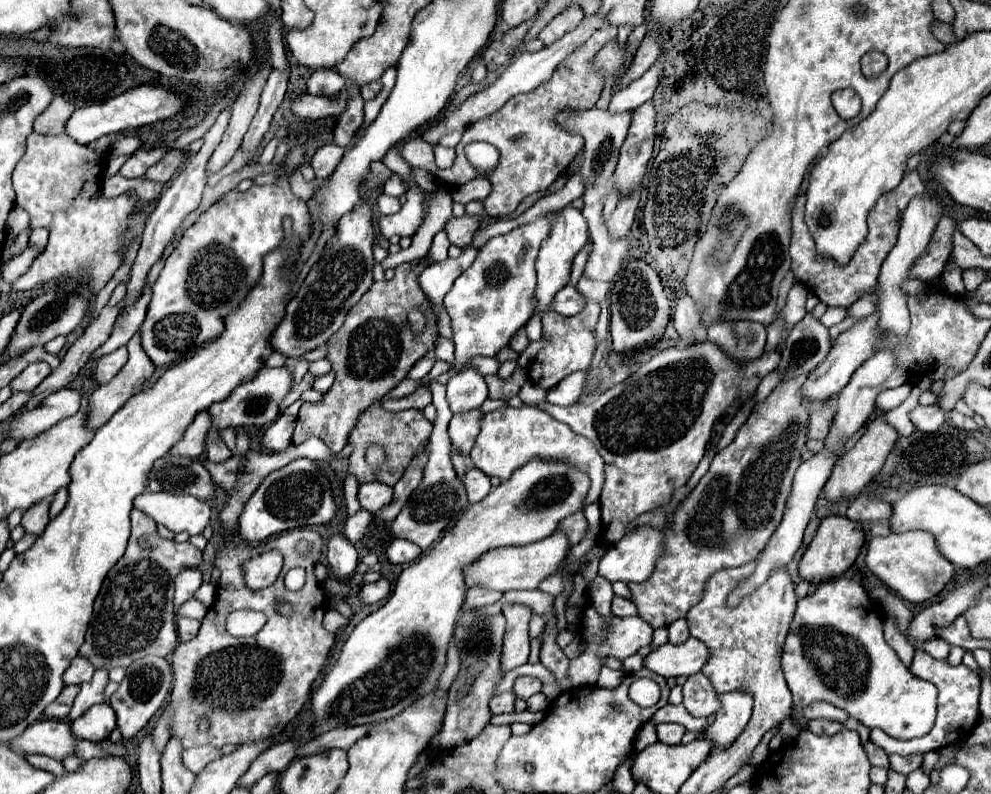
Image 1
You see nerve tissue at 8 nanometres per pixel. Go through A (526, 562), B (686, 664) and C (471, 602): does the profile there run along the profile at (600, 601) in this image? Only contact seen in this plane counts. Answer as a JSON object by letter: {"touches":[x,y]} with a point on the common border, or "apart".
{"A":"apart","B":"apart","C":"apart"}

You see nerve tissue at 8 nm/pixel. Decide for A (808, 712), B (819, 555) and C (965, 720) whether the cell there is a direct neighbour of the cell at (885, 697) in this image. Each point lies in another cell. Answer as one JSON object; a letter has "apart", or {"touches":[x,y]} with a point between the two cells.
{"A":{"touches":[828,703]},"B":{"touches":[831,579]},"C":{"touches":[935,711]}}

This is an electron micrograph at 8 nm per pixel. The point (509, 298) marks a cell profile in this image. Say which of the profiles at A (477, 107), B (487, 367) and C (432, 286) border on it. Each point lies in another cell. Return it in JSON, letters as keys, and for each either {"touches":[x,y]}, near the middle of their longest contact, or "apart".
{"A":"apart","B":{"touches":[479,356]},"C":{"touches":[458,276]}}

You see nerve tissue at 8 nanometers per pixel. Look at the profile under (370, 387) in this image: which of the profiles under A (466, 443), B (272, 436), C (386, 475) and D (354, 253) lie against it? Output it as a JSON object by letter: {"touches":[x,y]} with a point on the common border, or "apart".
{"A":"apart","B":{"touches":[294,430]},"C":{"touches":[358,418]},"D":{"touches":[349,311]}}

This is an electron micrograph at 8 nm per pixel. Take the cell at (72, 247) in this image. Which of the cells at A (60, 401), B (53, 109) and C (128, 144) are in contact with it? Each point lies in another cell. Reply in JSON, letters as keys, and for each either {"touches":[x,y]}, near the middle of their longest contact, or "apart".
{"A":"apart","B":{"touches":[47,134]},"C":{"touches":[111,143]}}

